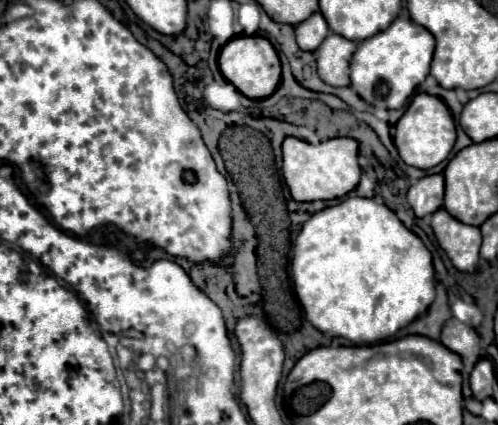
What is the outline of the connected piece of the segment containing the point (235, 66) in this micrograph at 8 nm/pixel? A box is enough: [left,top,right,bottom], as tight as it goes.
[218,36,280,100]

